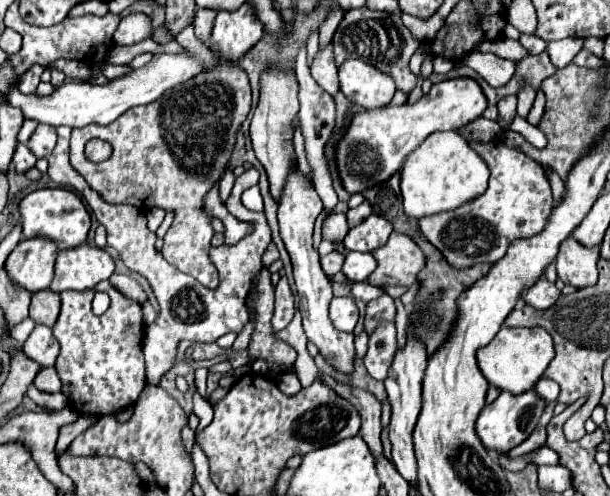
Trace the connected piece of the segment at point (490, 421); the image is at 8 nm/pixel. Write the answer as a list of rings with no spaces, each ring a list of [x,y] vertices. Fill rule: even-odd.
[[[527,390],[519,396],[509,394],[509,392],[501,392],[493,404],[483,408],[483,412],[477,420],[477,434],[483,442],[483,446],[489,452],[497,452],[497,450],[509,452],[511,448],[515,448],[517,444],[521,444],[523,440],[527,440],[531,436],[531,432],[539,424],[539,418],[541,418],[545,406],[547,406],[547,402],[543,398],[539,398],[539,394],[535,390]]]

